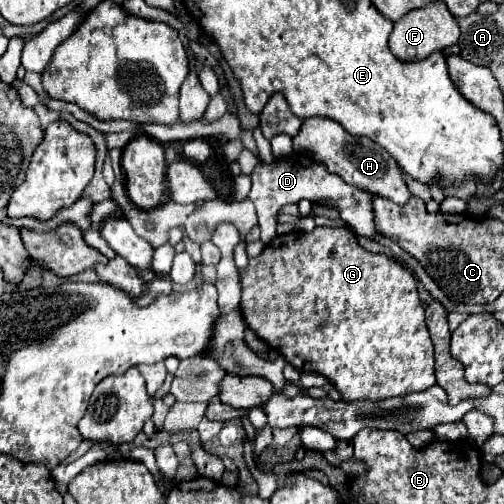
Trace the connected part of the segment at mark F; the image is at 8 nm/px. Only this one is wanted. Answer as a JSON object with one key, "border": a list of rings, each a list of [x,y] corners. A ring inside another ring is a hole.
{"border":[[[435,2],[425,8],[411,10],[399,22],[395,22],[393,32],[389,36],[389,48],[395,58],[399,58],[403,62],[415,62],[415,60],[423,60],[423,58],[431,56],[431,52],[453,46],[457,42],[457,38],[459,38],[457,20],[449,14],[449,10],[443,2]]]}

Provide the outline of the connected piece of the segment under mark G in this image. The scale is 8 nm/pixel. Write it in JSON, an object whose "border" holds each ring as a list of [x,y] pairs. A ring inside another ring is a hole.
{"border":[[[317,226],[313,232],[289,232],[275,236],[261,256],[251,258],[249,266],[245,270],[239,270],[241,274],[241,286],[243,286],[243,296],[241,296],[241,314],[247,322],[247,326],[261,338],[265,340],[271,348],[275,348],[287,362],[291,362],[299,372],[315,372],[325,376],[341,394],[341,400],[345,402],[355,402],[355,400],[385,400],[391,396],[405,396],[411,392],[425,390],[435,384],[435,370],[433,370],[433,346],[431,338],[425,326],[425,314],[423,306],[419,302],[417,294],[417,284],[415,278],[409,270],[405,270],[399,262],[385,254],[371,254],[363,246],[359,246],[357,236],[351,228],[331,228],[331,226]]]}

